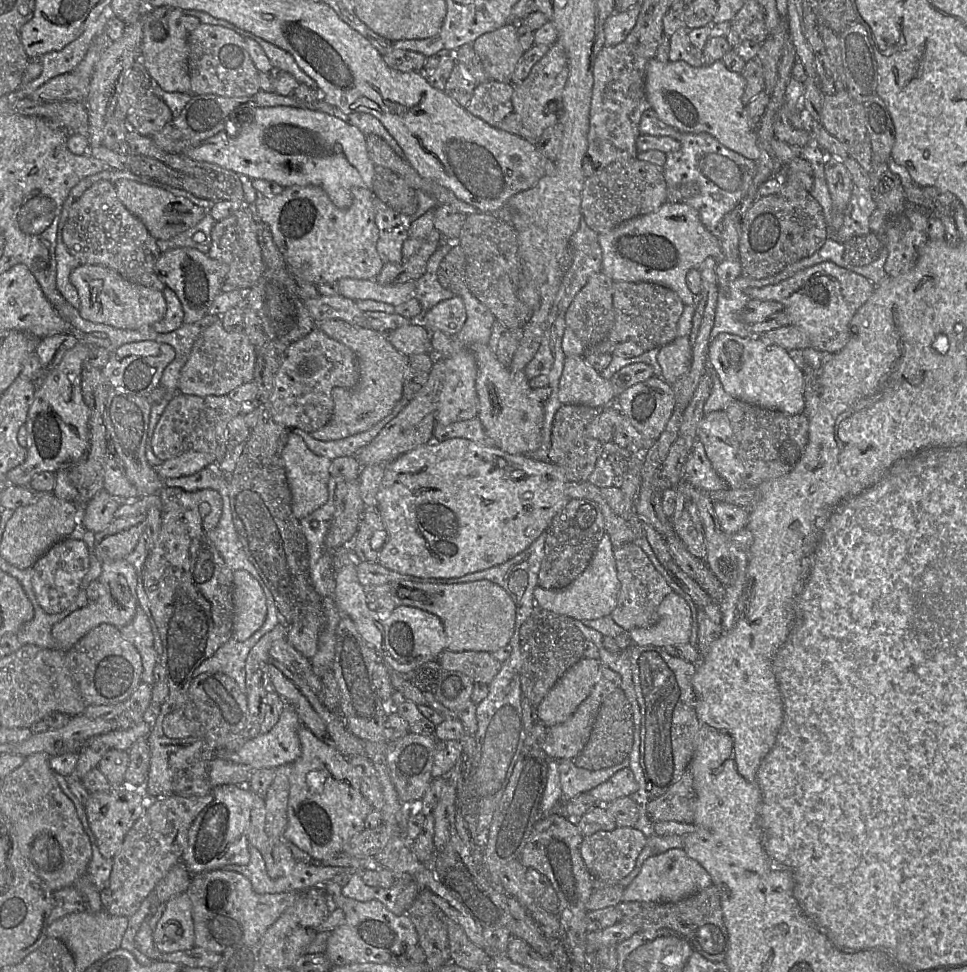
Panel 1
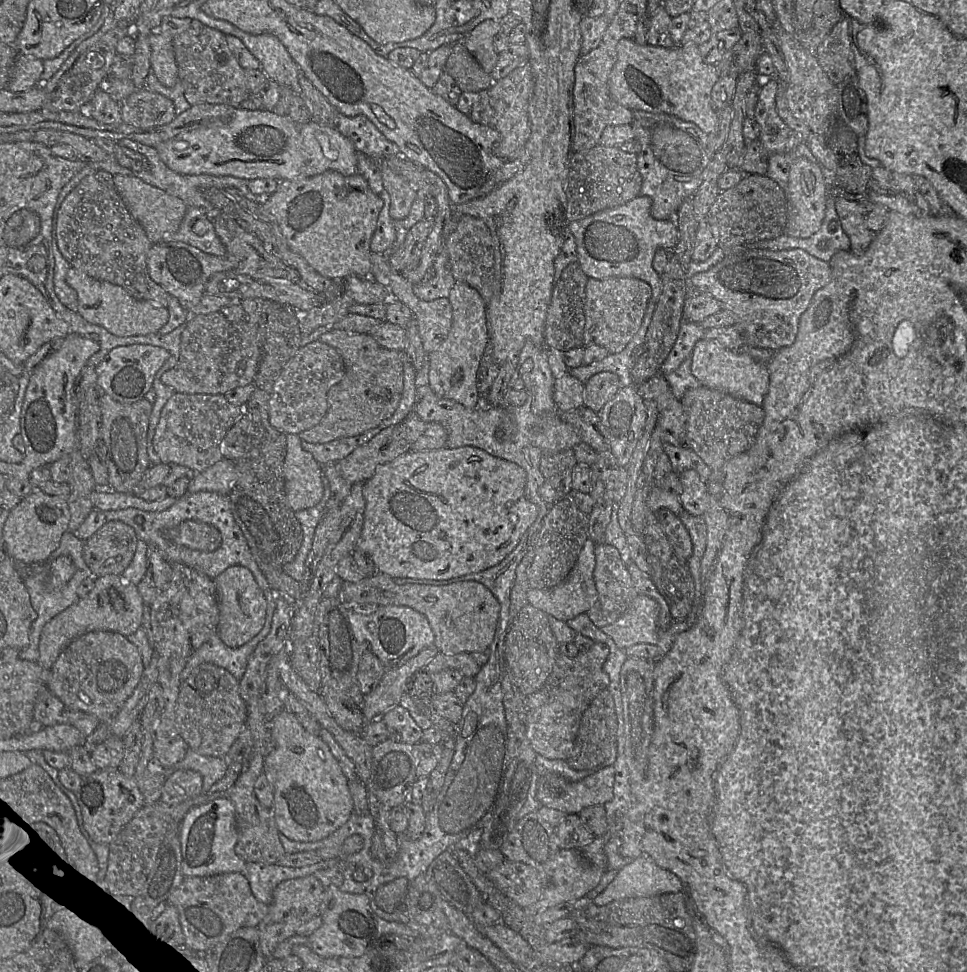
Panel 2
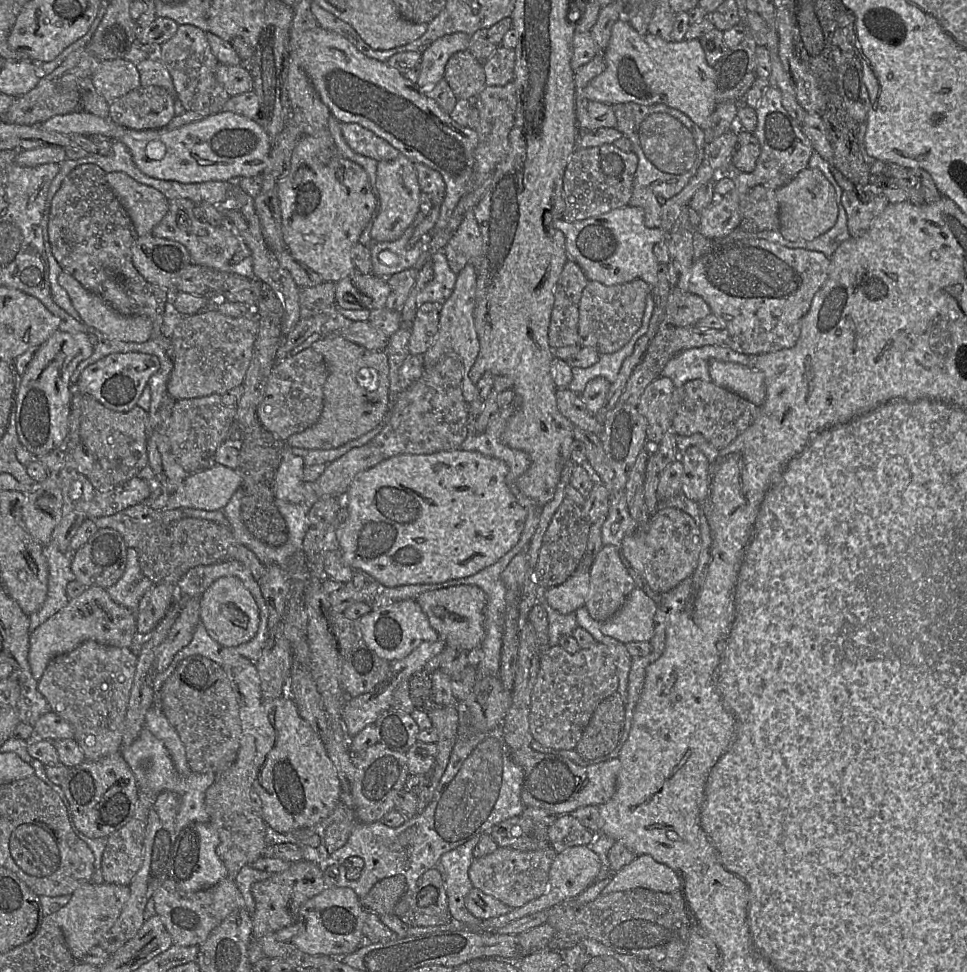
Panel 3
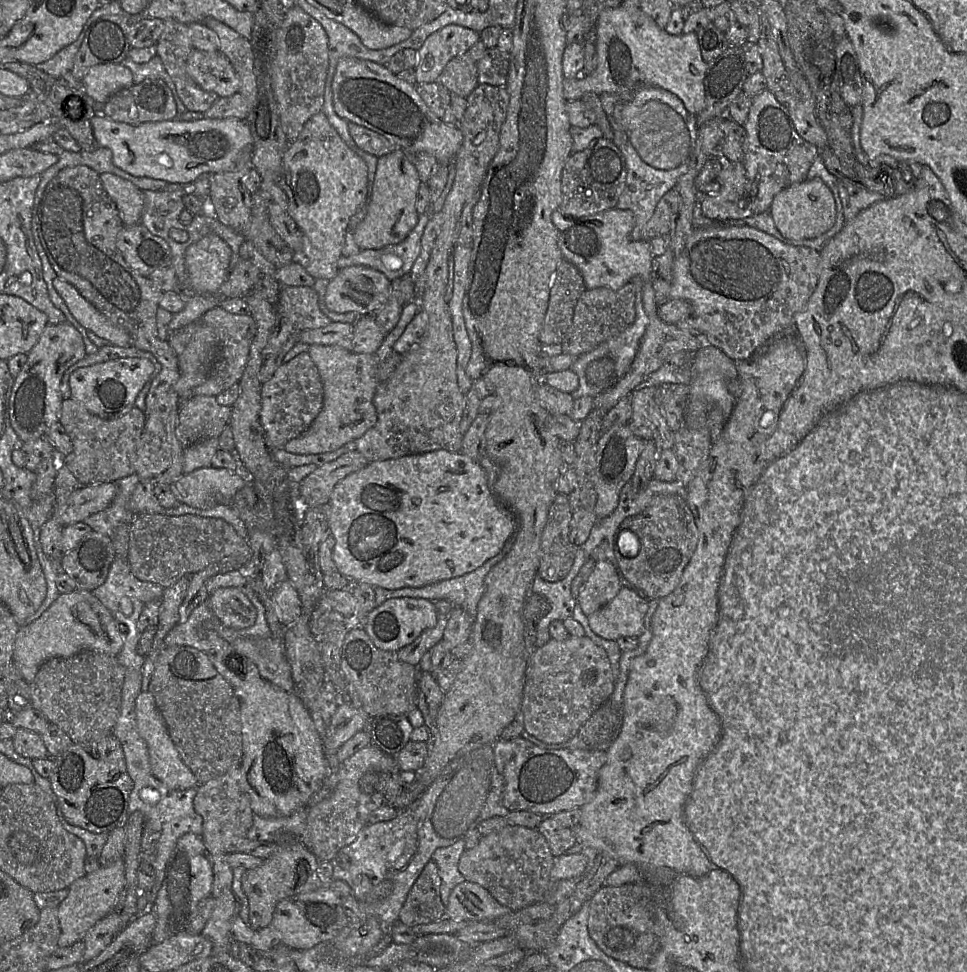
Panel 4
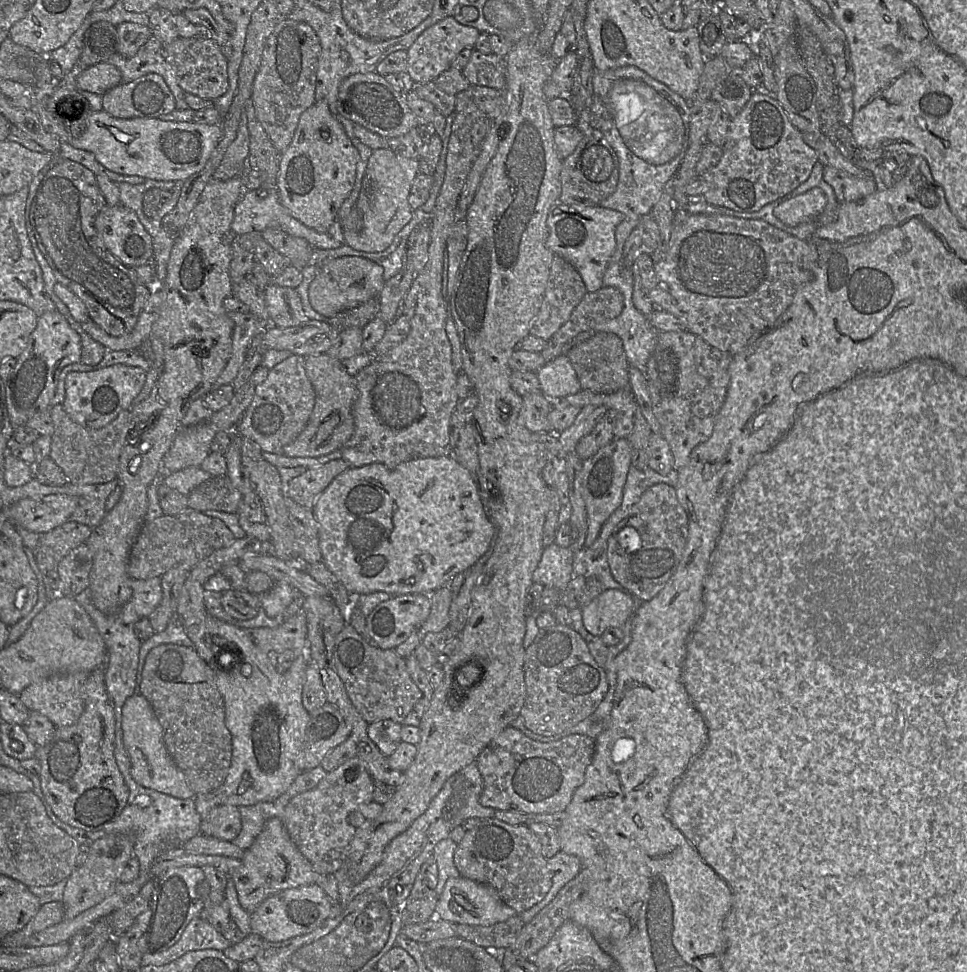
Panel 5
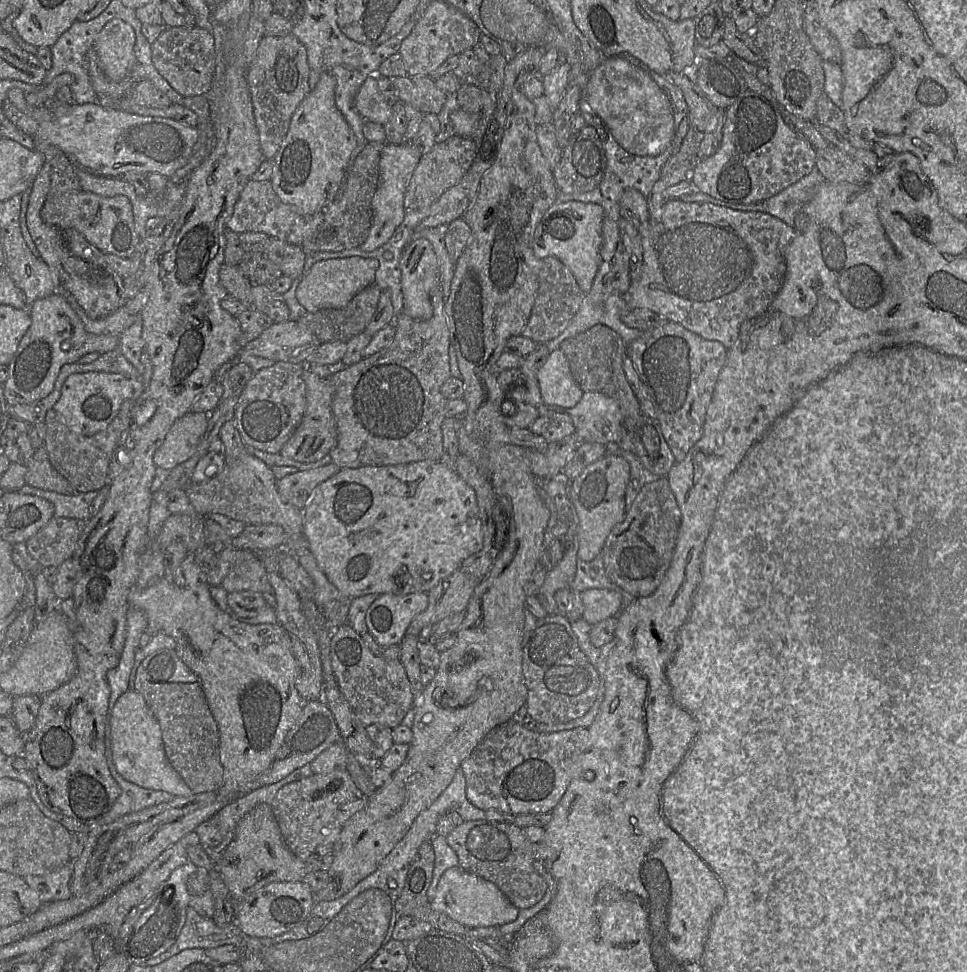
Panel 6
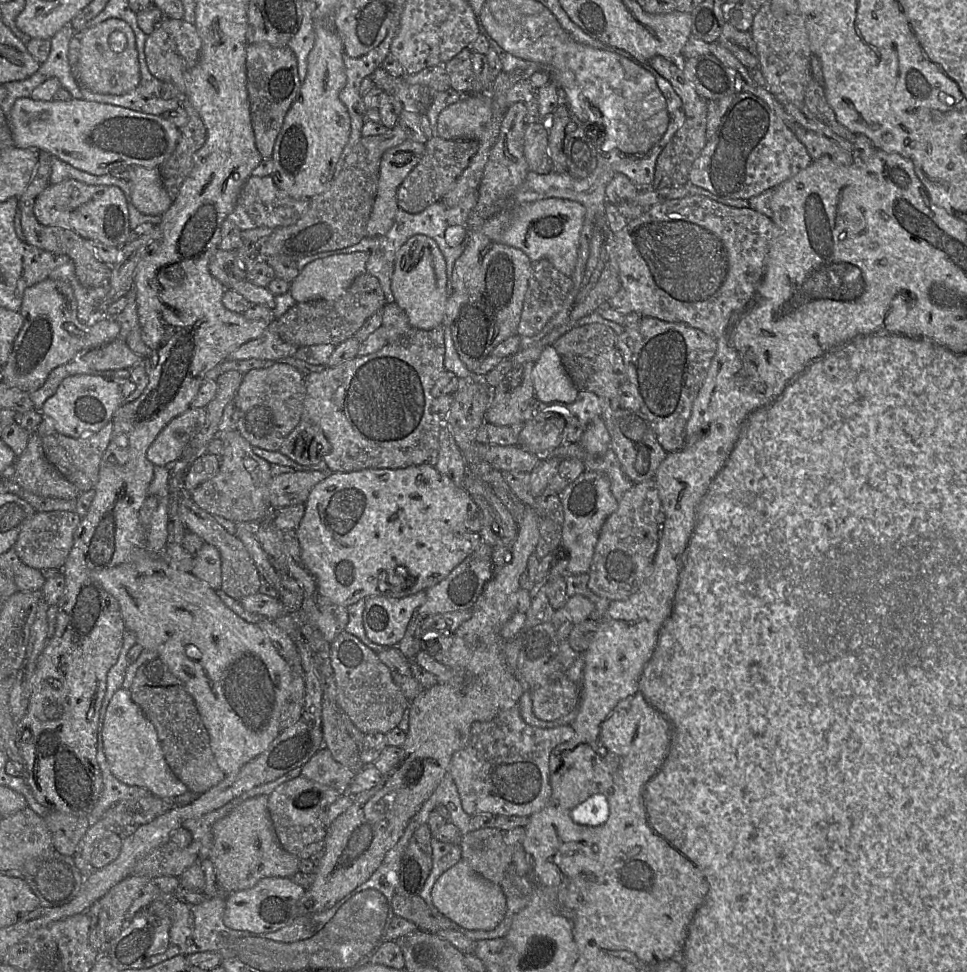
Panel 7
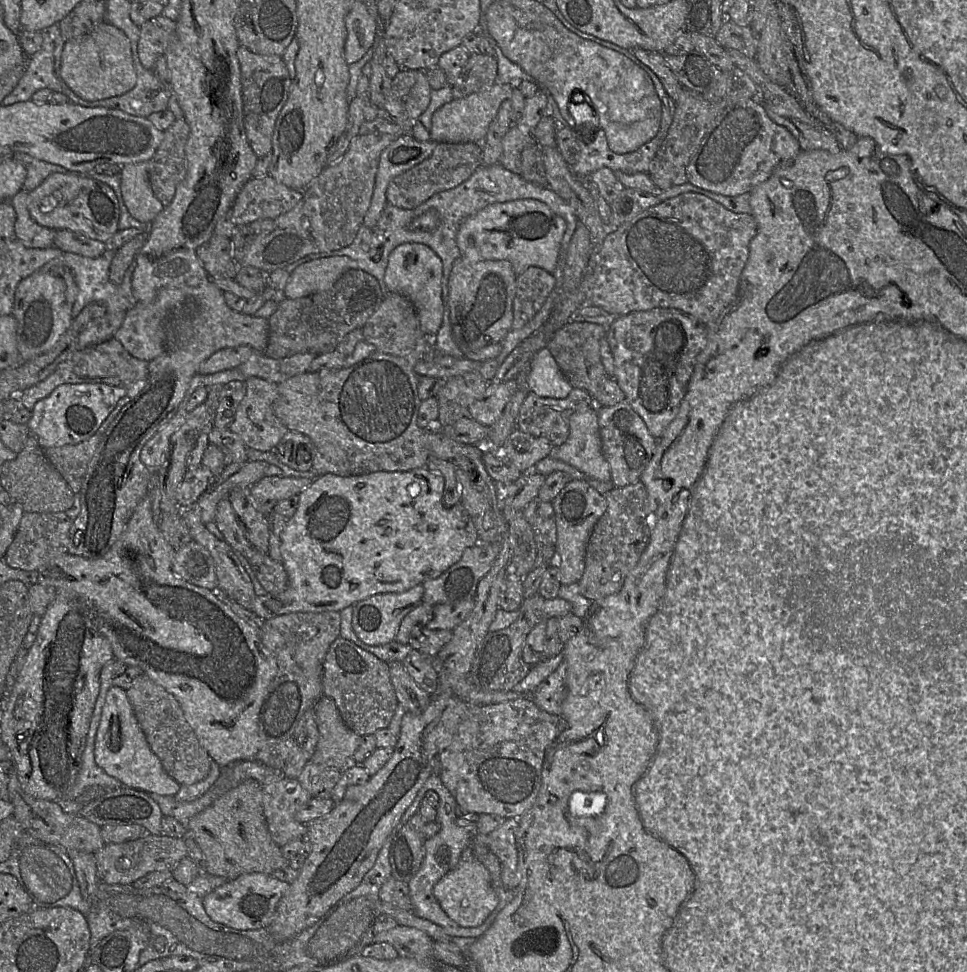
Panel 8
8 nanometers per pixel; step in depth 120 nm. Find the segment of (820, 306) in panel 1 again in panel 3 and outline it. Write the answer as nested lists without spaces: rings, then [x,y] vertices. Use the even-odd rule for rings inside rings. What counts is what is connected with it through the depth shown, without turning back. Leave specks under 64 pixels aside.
[[[756,238],[727,244],[715,242],[713,249],[693,261],[688,291],[700,295],[711,312],[725,321],[726,346],[742,354],[759,355],[791,348],[796,344],[802,319],[814,295],[827,280],[829,269],[830,259],[819,251],[788,248]]]

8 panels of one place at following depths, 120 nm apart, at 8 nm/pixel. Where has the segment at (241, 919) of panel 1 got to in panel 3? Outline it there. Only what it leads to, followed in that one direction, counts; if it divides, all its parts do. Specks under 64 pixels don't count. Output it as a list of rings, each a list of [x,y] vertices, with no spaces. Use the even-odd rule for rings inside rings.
[[[228,878],[196,892],[184,892],[172,879],[167,879],[154,891],[151,899],[155,905],[156,915],[170,934],[173,944],[179,946],[199,946],[231,912],[246,907],[235,881]]]

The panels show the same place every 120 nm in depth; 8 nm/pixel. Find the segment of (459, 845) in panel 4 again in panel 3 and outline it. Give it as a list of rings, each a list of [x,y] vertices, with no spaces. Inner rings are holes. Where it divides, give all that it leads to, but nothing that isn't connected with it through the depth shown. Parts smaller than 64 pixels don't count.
[[[476,835],[463,845],[444,853],[435,867],[443,879],[452,921],[457,921],[465,927],[461,931],[478,928],[482,921],[475,918],[465,906],[465,897],[473,888],[468,876],[468,869],[474,858],[473,849],[479,839],[480,835]]]

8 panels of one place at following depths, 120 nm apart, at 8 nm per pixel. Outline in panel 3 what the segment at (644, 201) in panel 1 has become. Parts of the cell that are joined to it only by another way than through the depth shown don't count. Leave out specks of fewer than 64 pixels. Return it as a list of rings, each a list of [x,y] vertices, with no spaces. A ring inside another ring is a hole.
[[[613,143],[588,148],[578,147],[572,154],[564,173],[565,211],[563,218],[567,221],[579,221],[628,205],[633,193],[637,165],[638,156],[633,151],[625,152]]]

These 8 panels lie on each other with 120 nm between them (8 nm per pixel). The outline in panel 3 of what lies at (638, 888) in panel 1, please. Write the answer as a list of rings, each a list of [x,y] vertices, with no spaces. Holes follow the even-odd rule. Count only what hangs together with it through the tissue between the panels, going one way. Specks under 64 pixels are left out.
[[[644,854],[636,856],[631,863],[613,874],[601,895],[636,888],[672,893],[680,889],[680,880],[673,869]]]

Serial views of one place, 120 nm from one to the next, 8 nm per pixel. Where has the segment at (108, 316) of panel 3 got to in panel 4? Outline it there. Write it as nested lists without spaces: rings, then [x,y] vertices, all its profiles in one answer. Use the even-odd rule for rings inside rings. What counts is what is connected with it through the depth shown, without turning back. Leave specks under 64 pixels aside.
[[[59,276],[54,279],[53,285],[74,318],[83,327],[106,339],[112,345],[120,347],[132,345],[129,334],[113,325],[92,303],[79,293],[75,286]]]

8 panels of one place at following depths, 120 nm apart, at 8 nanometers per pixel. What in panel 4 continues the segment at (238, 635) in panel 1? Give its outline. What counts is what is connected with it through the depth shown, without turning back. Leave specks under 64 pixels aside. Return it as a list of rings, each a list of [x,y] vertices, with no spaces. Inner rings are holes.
[[[219,588],[209,594],[207,604],[220,623],[233,629],[251,627],[257,611],[250,599],[238,588]]]

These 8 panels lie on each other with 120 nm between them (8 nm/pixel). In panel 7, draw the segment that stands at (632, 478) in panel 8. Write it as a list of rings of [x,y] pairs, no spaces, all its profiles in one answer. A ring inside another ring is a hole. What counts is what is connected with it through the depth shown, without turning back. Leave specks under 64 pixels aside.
[[[618,408],[612,418],[610,449],[616,454],[624,474],[635,484],[653,479],[667,451],[659,443],[649,420],[640,410]]]

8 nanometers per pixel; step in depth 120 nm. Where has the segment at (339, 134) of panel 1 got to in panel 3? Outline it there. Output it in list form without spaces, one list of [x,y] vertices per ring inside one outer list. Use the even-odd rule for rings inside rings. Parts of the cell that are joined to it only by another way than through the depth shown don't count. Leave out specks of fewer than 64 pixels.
[[[81,109],[56,115],[41,126],[65,135],[103,135],[120,141],[127,146],[134,164],[142,173],[181,183],[239,180],[261,174],[272,150],[272,140],[255,120],[229,111],[221,111],[174,129],[135,130],[115,123],[109,117],[99,117]]]

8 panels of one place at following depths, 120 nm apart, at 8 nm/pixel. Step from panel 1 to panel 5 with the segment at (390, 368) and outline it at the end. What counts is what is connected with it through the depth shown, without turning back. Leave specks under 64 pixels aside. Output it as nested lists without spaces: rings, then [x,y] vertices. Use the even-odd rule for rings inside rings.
[[[327,353],[304,356],[306,375],[315,391],[315,404],[305,428],[282,448],[287,457],[319,457],[341,447],[353,436],[355,425],[353,405],[358,397],[354,376],[347,373],[341,362]]]

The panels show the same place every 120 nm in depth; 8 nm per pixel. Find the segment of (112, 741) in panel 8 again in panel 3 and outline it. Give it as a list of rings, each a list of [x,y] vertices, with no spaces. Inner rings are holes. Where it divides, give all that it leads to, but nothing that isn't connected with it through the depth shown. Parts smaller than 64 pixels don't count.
[[[156,703],[146,713],[145,727],[166,747],[177,772],[182,776],[191,774],[185,746]]]

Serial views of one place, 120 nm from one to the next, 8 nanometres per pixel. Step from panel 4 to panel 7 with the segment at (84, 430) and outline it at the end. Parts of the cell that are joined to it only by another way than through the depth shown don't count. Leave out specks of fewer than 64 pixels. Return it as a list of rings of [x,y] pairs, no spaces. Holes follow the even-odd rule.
[[[43,419],[37,435],[42,440],[44,454],[47,460],[70,482],[80,493],[94,490],[97,484],[100,463],[107,449],[113,431],[113,422],[110,420],[100,431],[80,438],[72,438],[58,433],[50,419]]]

